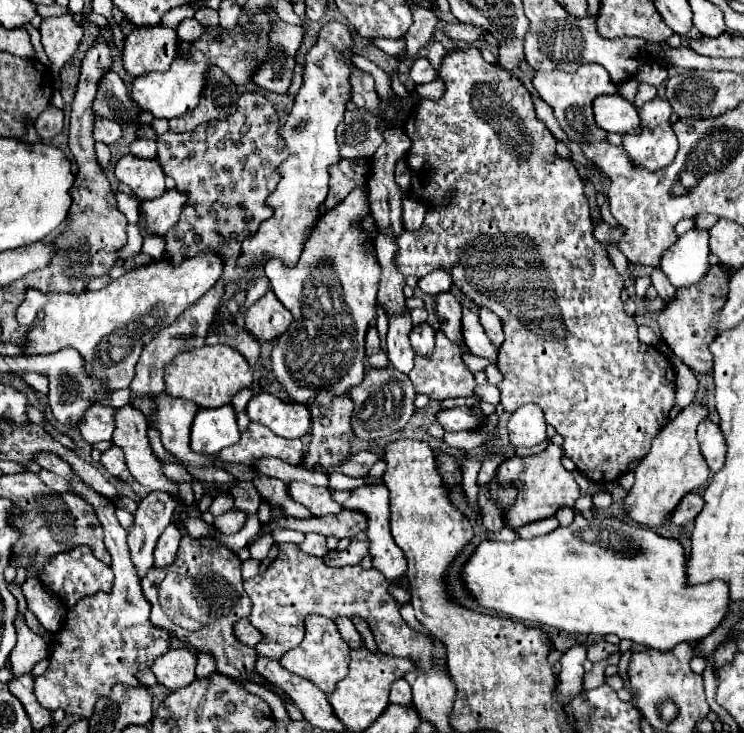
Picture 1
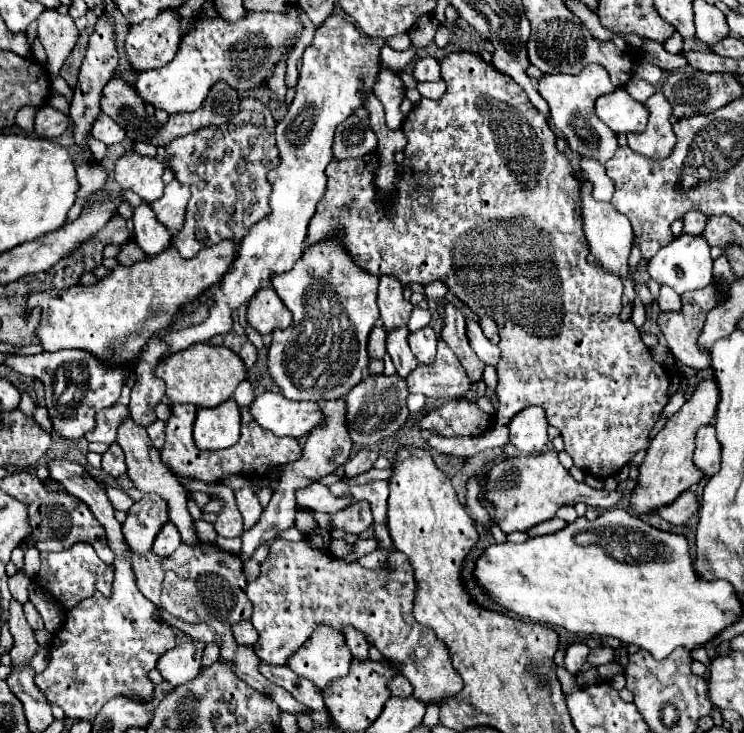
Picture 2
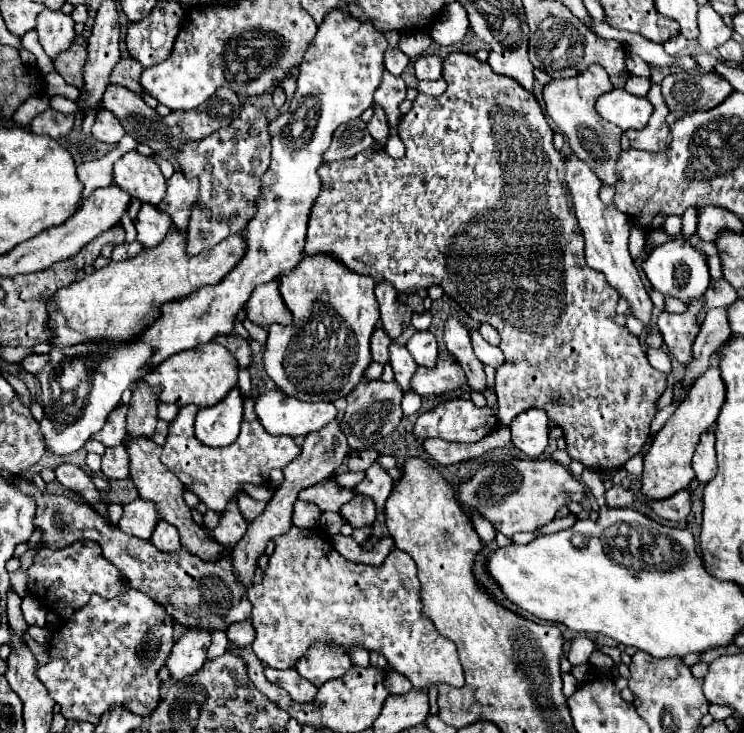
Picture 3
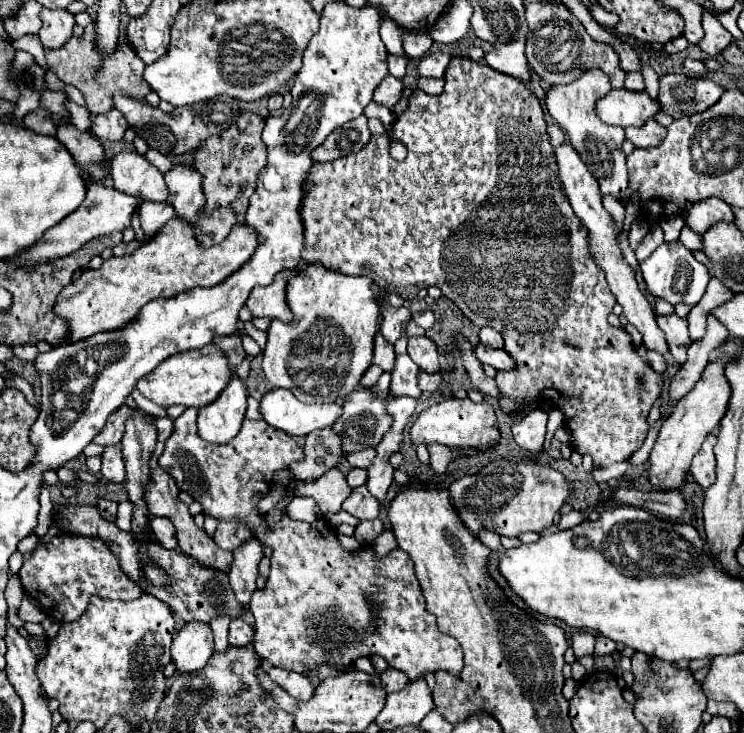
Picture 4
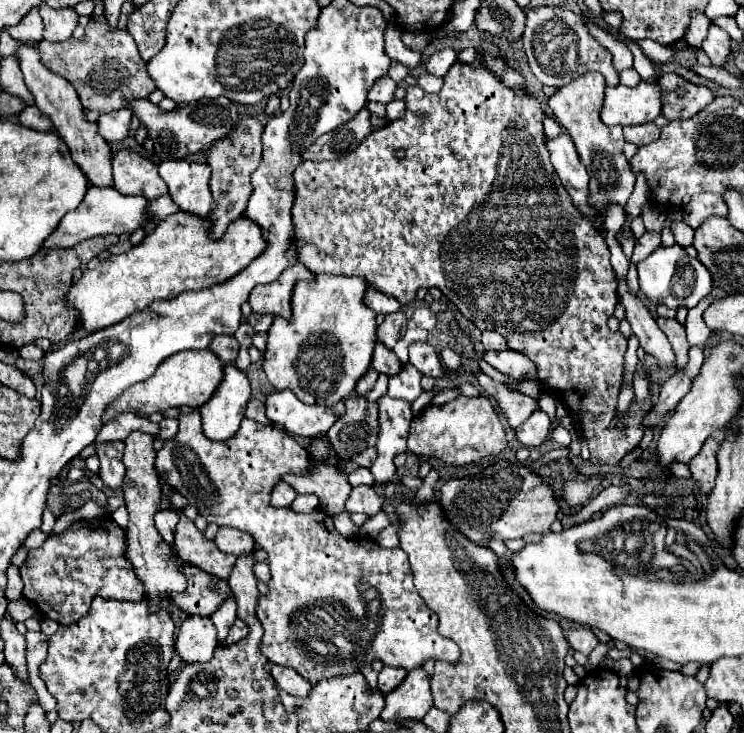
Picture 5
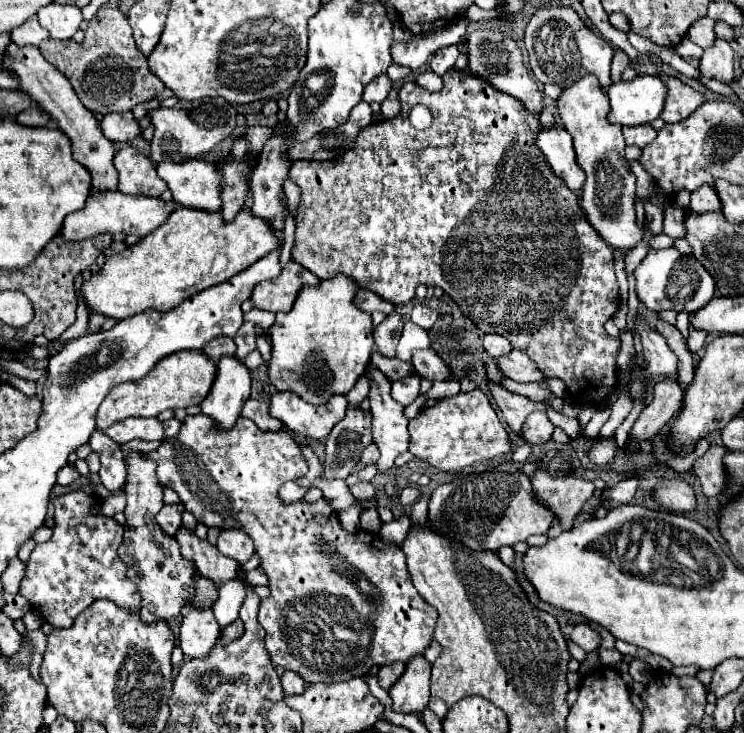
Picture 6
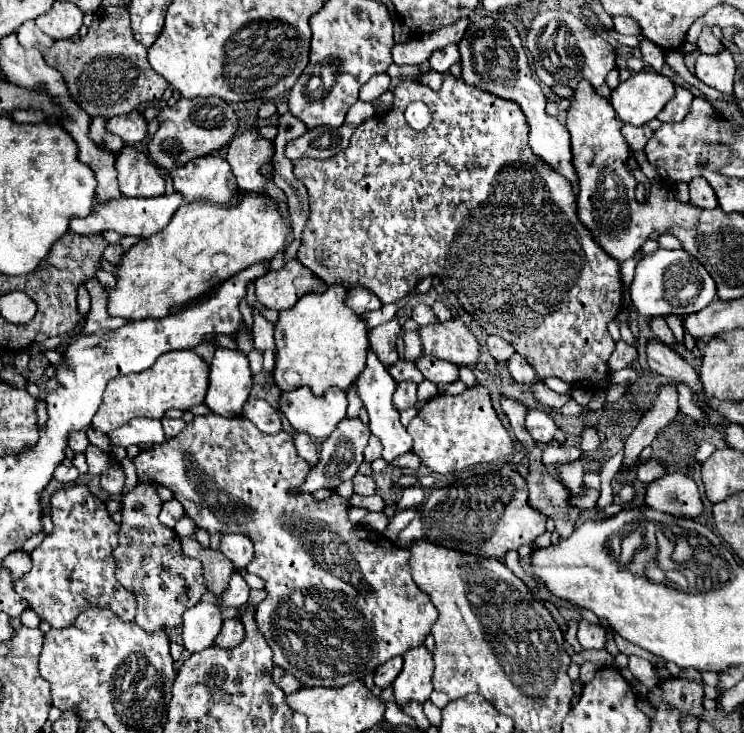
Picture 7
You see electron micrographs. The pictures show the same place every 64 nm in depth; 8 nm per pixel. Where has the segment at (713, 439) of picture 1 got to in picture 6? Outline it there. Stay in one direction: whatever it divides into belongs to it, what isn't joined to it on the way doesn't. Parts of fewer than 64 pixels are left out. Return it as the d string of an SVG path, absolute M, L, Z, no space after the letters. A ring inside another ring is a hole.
M710 444L708 452L702 458L694 460L692 470L698 476L698 480L702 484L702 492L708 498L716 498L720 494L720 488L724 486L724 478L726 478L724 464L722 464L724 454L726 454L724 446Z

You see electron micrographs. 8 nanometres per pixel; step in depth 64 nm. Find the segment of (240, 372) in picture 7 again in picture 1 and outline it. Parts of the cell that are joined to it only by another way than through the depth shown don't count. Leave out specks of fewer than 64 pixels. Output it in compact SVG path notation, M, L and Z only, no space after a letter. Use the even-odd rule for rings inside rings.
M220 406L216 410L200 408L190 430L190 446L204 456L216 456L226 446L236 444L240 438L236 426L236 412L232 406Z

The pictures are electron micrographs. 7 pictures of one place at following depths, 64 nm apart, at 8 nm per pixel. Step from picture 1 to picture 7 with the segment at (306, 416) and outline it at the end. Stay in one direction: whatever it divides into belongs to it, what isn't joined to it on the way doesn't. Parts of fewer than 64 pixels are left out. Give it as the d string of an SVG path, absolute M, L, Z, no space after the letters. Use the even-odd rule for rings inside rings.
M308 388L286 392L278 400L278 410L296 432L306 432L312 438L328 438L336 424L346 416L346 394L330 388L324 396L314 396Z

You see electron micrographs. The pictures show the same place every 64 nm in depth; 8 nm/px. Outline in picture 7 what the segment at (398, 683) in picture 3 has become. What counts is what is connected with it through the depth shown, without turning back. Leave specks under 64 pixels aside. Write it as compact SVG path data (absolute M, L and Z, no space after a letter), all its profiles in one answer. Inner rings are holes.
M396 656L396 658L388 660L386 664L382 664L382 666L376 670L376 674L374 674L374 684L380 686L380 688L388 688L388 686L396 680L396 676L400 674L400 670L402 670L402 658Z

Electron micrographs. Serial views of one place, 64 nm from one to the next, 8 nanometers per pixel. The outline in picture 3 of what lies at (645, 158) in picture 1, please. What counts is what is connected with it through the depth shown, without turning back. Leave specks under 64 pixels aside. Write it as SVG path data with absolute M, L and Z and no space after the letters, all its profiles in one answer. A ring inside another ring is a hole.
M652 84L648 100L654 106L654 112L650 116L648 126L642 128L642 130L628 130L626 136L630 138L630 144L636 150L664 152L664 148L668 148L668 144L672 142L672 134L670 134L670 128L666 124L668 106L666 106L666 102L664 102L664 98L660 94L658 84Z

